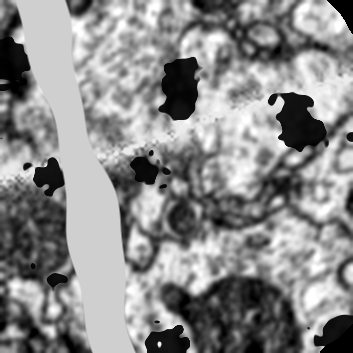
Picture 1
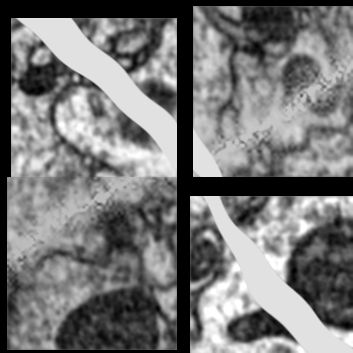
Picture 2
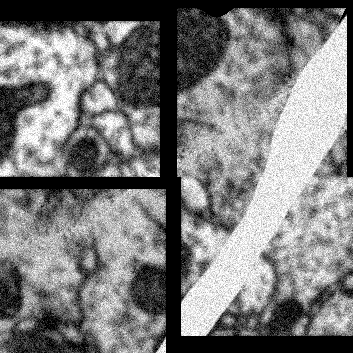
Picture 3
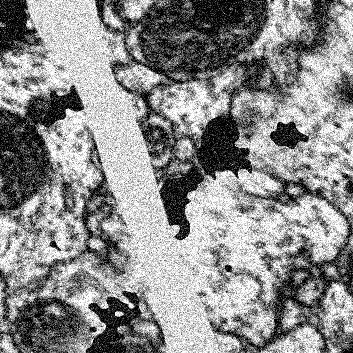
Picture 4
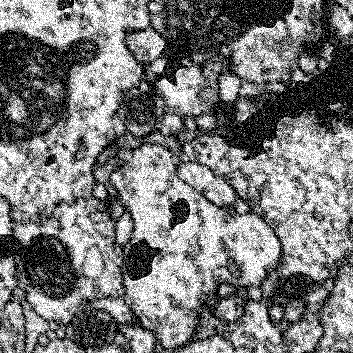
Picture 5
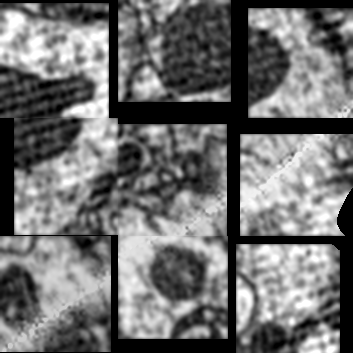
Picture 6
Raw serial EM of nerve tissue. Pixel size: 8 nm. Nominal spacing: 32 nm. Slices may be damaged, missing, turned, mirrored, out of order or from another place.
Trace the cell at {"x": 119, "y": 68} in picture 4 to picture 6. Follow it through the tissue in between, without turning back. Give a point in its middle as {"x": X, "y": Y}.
{"x": 147, "y": 84}

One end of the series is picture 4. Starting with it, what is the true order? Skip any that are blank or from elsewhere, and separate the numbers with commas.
4, 5, 1, 2, 3, 6

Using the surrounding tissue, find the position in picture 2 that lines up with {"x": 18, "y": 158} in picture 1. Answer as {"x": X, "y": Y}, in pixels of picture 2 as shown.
{"x": 58, "y": 269}

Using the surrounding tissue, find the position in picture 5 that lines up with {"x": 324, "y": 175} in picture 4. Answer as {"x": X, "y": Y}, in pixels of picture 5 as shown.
{"x": 276, "y": 196}

